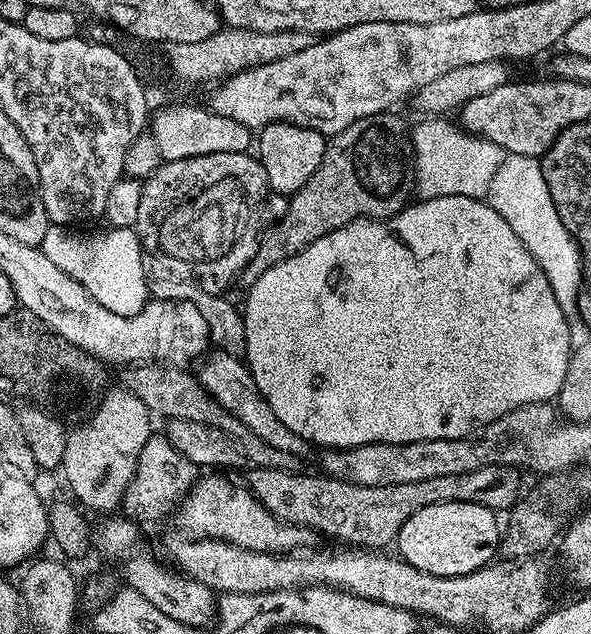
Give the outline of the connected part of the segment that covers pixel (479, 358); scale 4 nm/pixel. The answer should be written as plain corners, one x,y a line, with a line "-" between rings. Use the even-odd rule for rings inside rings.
438,196
413,201
393,218
359,218
326,236
314,240
302,252
266,268
254,284
247,287
248,299
242,302
246,348
244,358
258,392
274,408
274,416
298,436
305,444
312,442
319,448
349,450
355,446
382,444
410,444
418,440
446,440
470,436
478,428
506,416
519,406
552,402
566,380
566,368
572,359
574,341
570,320
562,312
550,288
546,272
530,256
526,244
518,240
514,228
494,212
487,201
470,196

